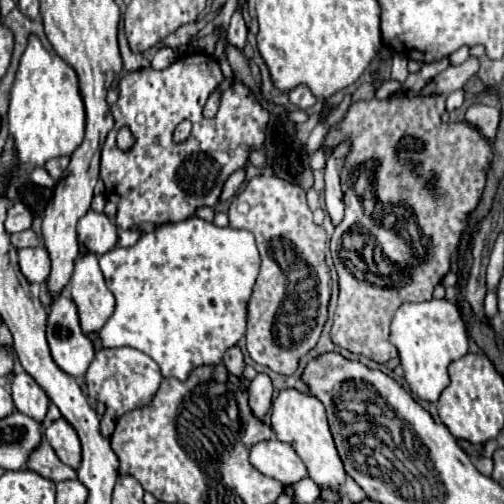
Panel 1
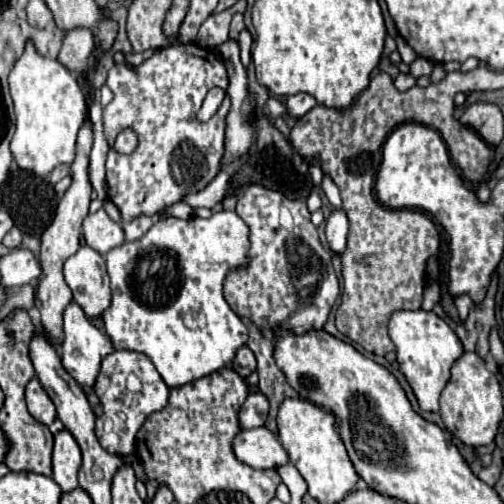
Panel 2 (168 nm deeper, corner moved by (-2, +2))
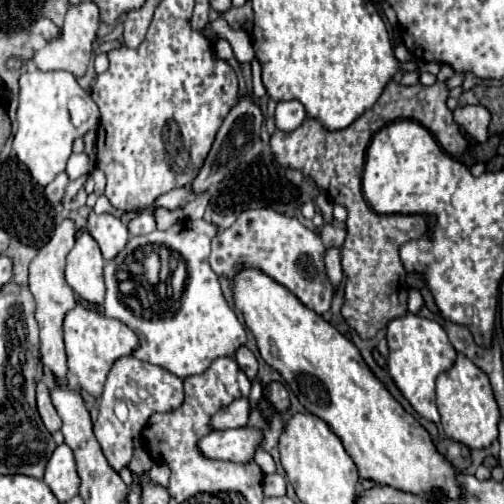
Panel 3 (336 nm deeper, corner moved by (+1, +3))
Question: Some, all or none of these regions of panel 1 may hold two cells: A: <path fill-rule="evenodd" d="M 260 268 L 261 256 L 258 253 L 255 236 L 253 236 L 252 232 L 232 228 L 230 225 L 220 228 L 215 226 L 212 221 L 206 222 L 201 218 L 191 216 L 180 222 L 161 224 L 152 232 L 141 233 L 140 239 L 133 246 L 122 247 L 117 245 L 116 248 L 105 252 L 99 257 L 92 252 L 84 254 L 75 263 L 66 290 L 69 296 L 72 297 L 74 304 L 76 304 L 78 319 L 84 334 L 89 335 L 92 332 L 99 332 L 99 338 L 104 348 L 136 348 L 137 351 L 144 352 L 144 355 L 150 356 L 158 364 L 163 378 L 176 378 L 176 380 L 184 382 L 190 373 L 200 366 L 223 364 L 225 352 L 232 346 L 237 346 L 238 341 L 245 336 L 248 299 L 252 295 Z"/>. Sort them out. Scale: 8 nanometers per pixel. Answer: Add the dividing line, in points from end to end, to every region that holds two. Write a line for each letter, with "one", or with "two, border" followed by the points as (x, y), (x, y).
A: two, border (99, 257), (98, 264), (105, 281), (105, 286), (114, 298), (113, 311), (99, 331)

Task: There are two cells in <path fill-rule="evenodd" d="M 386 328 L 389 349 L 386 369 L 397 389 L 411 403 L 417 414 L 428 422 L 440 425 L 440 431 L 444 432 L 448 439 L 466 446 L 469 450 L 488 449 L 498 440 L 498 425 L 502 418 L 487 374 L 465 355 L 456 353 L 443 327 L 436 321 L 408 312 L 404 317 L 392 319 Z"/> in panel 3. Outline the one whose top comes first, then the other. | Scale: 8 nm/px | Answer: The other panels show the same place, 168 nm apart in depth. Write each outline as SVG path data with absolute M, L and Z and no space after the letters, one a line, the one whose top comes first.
M406 313L404 317L392 319L386 325L386 342L389 349L386 369L403 397L421 418L440 425L440 413L436 404L436 380L440 373L448 372L457 360L446 331L433 320Z
M458 354L451 370L437 376L436 404L440 413L440 431L452 442L469 450L482 450L498 440L498 425L502 418L491 384L487 374L465 355Z

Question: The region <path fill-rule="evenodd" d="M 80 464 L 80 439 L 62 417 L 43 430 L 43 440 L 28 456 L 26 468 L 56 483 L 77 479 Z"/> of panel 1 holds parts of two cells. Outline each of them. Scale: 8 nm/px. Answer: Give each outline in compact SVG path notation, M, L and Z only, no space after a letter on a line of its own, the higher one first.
M63 417L43 430L43 439L48 440L61 462L77 471L81 464L80 439L76 430Z
M45 439L35 451L32 451L31 456L28 456L26 468L55 483L61 480L77 479L77 471L61 462L48 440Z

